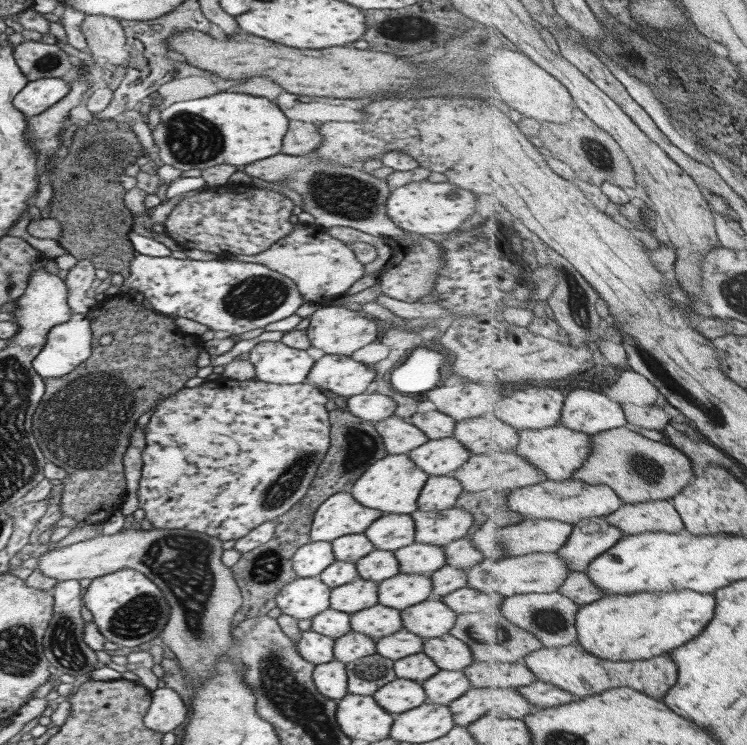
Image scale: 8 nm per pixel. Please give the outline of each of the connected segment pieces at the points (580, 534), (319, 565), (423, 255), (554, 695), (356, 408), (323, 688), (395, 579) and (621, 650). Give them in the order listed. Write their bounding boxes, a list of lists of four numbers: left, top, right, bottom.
[[558,516,625,572],[291,540,335,577],[377,231,443,302],[517,680,576,709],[347,393,396,424],[311,658,347,701],[377,573,431,611],[576,589,715,661]]

